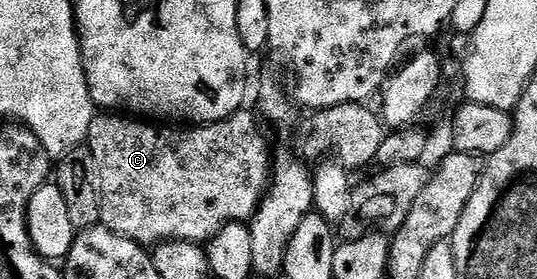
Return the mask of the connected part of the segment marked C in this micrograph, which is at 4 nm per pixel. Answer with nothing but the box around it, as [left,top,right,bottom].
[86,111,273,247]

